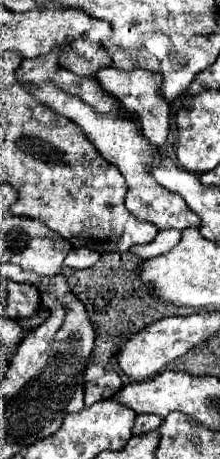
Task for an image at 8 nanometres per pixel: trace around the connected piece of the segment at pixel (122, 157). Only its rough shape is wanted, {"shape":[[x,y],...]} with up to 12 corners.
{"shape":[[59,49],[19,67],[35,97],[79,123],[129,185],[127,209],[163,229],[200,224],[147,173],[157,149],[117,113],[55,89]]}

